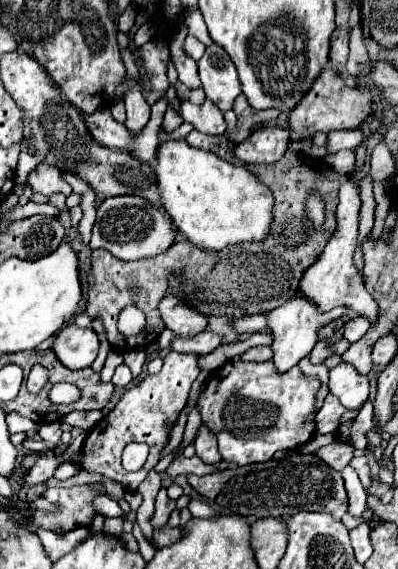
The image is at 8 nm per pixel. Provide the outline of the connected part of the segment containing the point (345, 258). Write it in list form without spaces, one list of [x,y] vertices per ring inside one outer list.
[[[363,145],[355,149],[357,153],[357,163],[355,163],[355,171],[349,175],[349,181],[341,187],[339,191],[339,207],[337,207],[337,231],[333,233],[333,237],[329,239],[323,255],[317,259],[315,265],[311,265],[299,285],[299,293],[301,297],[309,299],[315,303],[315,307],[319,309],[319,313],[331,311],[333,307],[349,307],[359,311],[363,317],[367,317],[371,323],[375,323],[375,315],[377,315],[377,303],[373,301],[373,297],[367,293],[361,277],[357,275],[357,269],[353,265],[353,251],[355,251],[355,243],[357,243],[357,225],[359,225],[359,209],[361,209],[361,199],[359,199],[359,171],[363,167],[365,161],[365,149]]]

